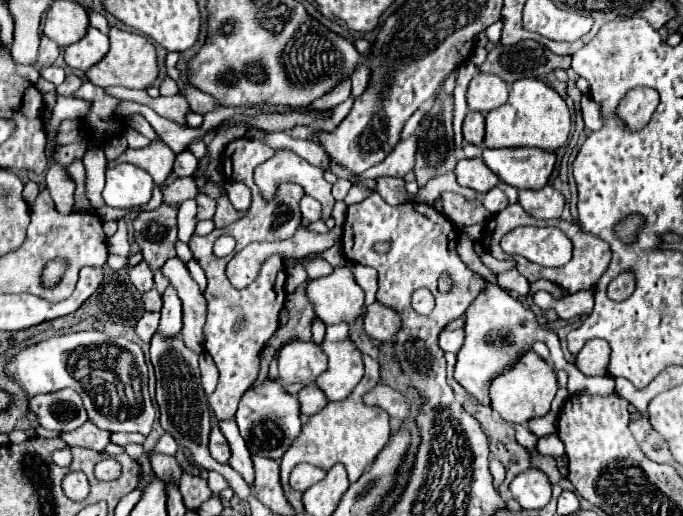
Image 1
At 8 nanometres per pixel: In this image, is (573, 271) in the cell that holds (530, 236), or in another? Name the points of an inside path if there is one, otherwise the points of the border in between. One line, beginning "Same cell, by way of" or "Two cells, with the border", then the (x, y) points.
Two cells, with the border (526, 258), (534, 264), (539, 264), (541, 267), (565, 266), (569, 263), (573, 252), (573, 241), (569, 237)

